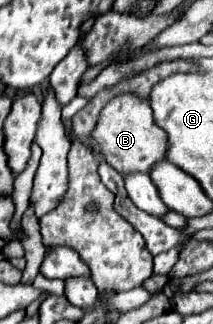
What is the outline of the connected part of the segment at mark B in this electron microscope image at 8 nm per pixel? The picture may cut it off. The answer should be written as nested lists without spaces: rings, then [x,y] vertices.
[[[117,94],[111,98],[97,118],[97,126],[89,134],[89,140],[99,146],[107,164],[111,164],[117,172],[149,172],[151,166],[165,158],[167,150],[167,136],[165,132],[153,122],[153,112],[147,100],[135,94]]]

